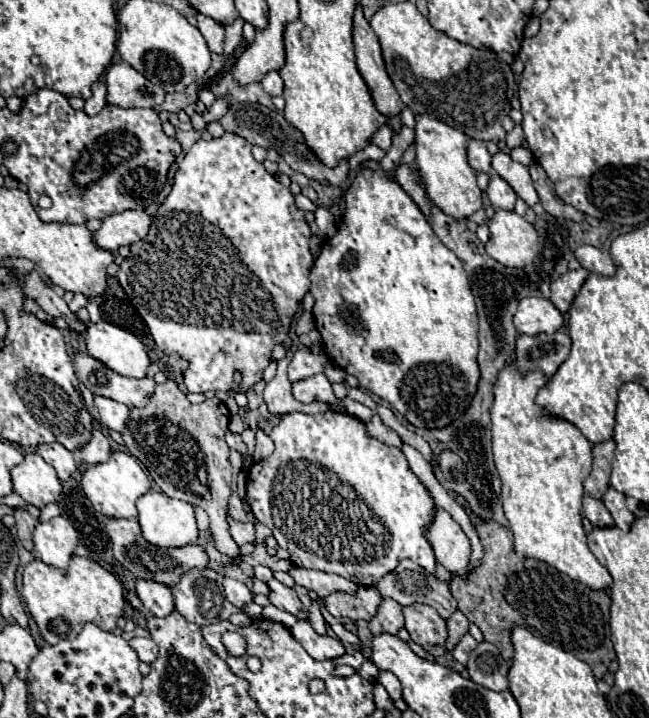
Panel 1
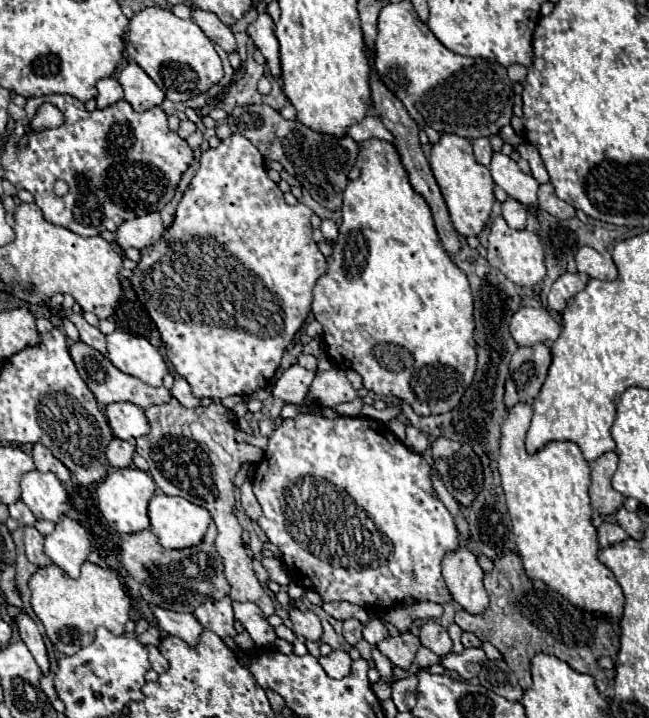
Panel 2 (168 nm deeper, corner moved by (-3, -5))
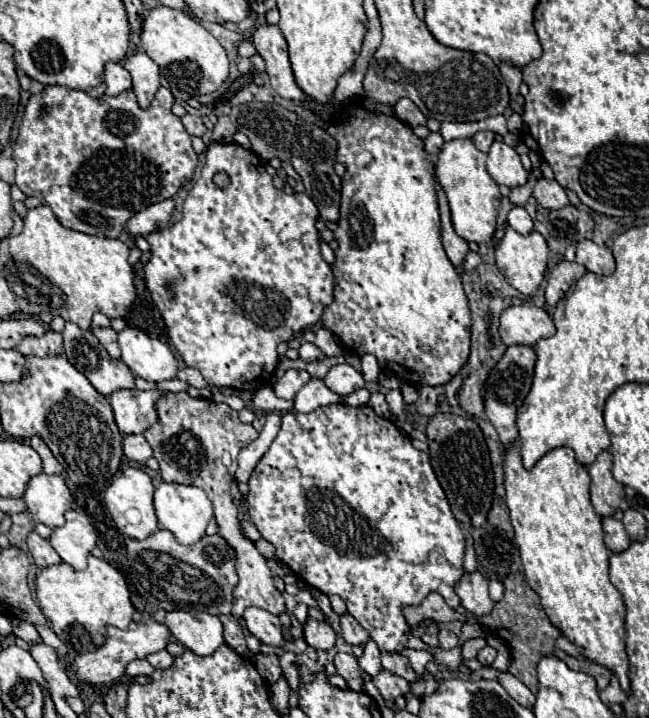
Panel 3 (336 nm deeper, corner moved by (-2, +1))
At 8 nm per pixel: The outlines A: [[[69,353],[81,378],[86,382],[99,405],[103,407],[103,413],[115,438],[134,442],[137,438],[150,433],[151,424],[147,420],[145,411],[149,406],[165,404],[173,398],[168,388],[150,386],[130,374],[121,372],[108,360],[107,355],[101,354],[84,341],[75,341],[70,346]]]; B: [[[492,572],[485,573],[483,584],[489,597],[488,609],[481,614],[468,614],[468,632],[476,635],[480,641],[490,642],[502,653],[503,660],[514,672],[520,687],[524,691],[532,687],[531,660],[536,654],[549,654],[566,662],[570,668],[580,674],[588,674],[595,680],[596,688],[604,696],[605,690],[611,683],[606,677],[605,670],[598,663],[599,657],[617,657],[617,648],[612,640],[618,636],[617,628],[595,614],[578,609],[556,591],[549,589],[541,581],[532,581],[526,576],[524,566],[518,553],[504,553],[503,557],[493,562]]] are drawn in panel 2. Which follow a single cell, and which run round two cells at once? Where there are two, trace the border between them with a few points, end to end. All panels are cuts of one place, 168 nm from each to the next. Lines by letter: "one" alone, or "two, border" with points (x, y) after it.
A: two, border (103, 407), (113, 401), (130, 401), (145, 410)
B: one

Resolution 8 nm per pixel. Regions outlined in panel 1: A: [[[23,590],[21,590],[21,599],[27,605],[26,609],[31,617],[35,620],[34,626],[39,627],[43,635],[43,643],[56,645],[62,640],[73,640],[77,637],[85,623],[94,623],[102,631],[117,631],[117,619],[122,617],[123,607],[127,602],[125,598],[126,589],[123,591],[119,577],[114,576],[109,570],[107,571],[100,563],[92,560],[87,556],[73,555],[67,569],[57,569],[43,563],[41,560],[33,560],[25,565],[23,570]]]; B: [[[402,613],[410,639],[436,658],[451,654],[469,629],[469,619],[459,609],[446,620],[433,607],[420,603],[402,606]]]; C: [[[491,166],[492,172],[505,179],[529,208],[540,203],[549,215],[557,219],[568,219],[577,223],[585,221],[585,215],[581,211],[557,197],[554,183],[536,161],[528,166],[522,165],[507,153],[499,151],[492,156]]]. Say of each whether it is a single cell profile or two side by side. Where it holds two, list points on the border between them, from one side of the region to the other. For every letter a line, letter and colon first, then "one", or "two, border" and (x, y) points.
A: one
B: two, border (446, 620), (447, 638), (445, 647), (449, 653)
C: two, border (528, 166), (528, 172), (540, 202)

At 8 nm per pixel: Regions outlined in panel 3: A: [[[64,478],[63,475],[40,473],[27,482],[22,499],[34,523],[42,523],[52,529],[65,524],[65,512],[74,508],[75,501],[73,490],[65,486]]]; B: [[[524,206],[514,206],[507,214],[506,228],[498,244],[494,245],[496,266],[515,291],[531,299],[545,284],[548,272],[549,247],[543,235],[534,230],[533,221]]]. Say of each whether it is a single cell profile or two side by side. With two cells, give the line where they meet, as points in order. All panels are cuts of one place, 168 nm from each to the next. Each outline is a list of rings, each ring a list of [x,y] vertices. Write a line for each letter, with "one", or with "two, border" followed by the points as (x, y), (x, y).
A: one
B: two, border (506, 225), (510, 225), (516, 231), (523, 234), (533, 230)

